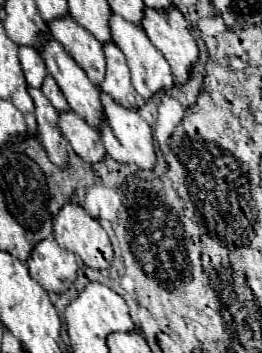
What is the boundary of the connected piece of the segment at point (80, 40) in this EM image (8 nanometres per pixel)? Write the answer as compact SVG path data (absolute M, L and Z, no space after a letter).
M71 16L51 22L49 30L53 38L57 38L61 46L65 46L65 52L83 68L89 80L99 86L105 78L105 54L95 36L83 30Z

